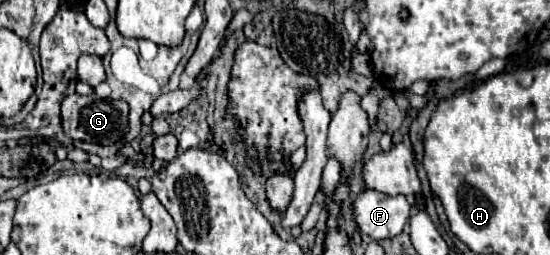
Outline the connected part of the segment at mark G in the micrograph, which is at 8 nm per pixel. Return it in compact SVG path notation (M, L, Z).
M71 94L61 104L61 118L63 118L63 132L73 140L109 146L119 142L129 128L129 104L125 100L103 100L97 94L91 96Z

